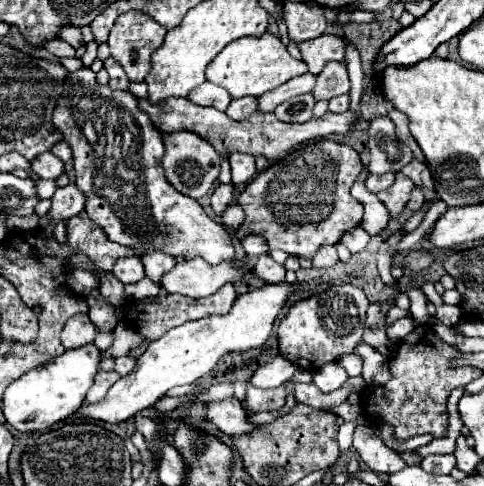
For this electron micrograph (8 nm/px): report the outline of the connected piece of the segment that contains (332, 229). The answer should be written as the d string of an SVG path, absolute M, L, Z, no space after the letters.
M327 138L287 154L265 172L261 172L239 196L239 206L245 210L245 224L241 230L237 230L239 240L243 240L247 234L259 234L267 240L269 250L279 248L291 256L315 256L321 246L337 244L341 236L355 228L363 218L363 204L349 194L351 184L357 180L361 170L361 158L351 146L337 144Z

